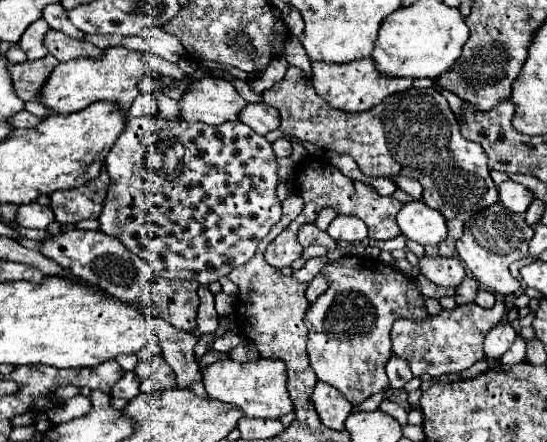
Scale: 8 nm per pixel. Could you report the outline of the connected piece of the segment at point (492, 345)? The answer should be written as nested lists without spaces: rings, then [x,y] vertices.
[[[509,321],[497,323],[487,335],[485,335],[485,355],[499,359],[515,341],[517,331],[511,327]]]

